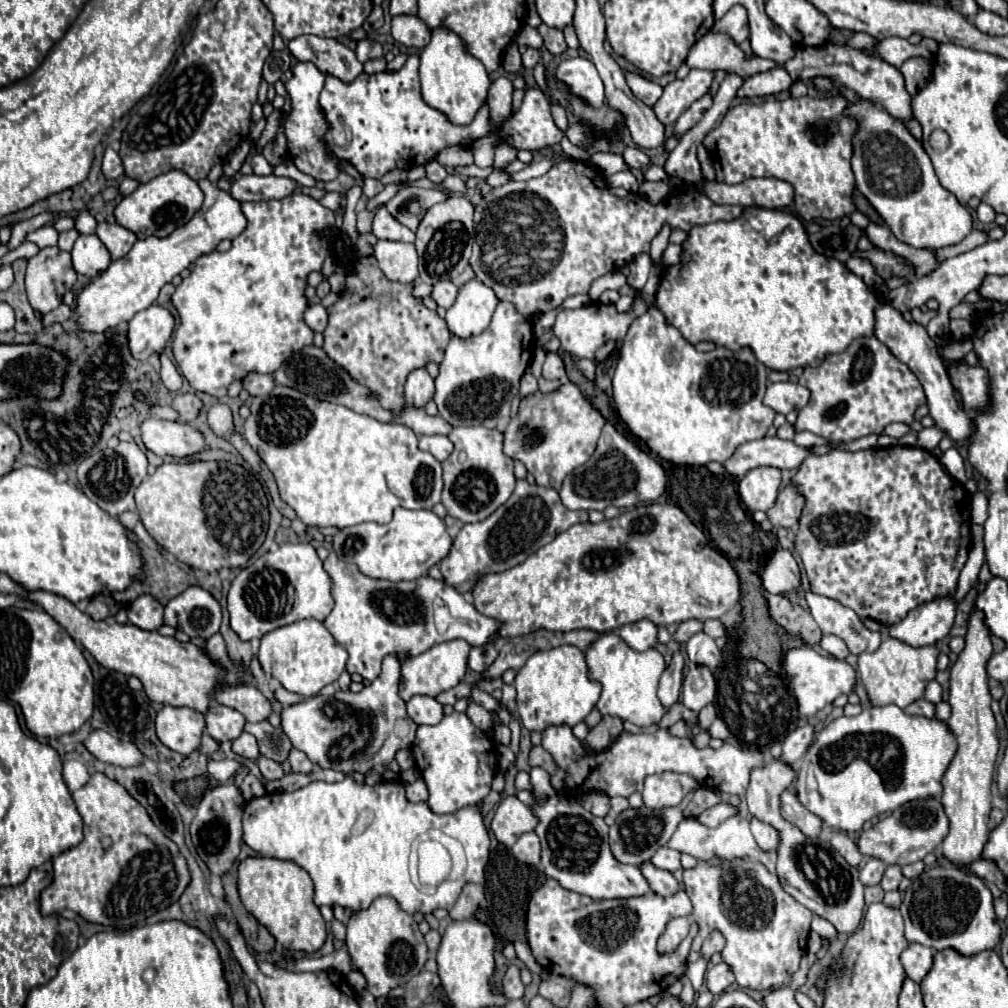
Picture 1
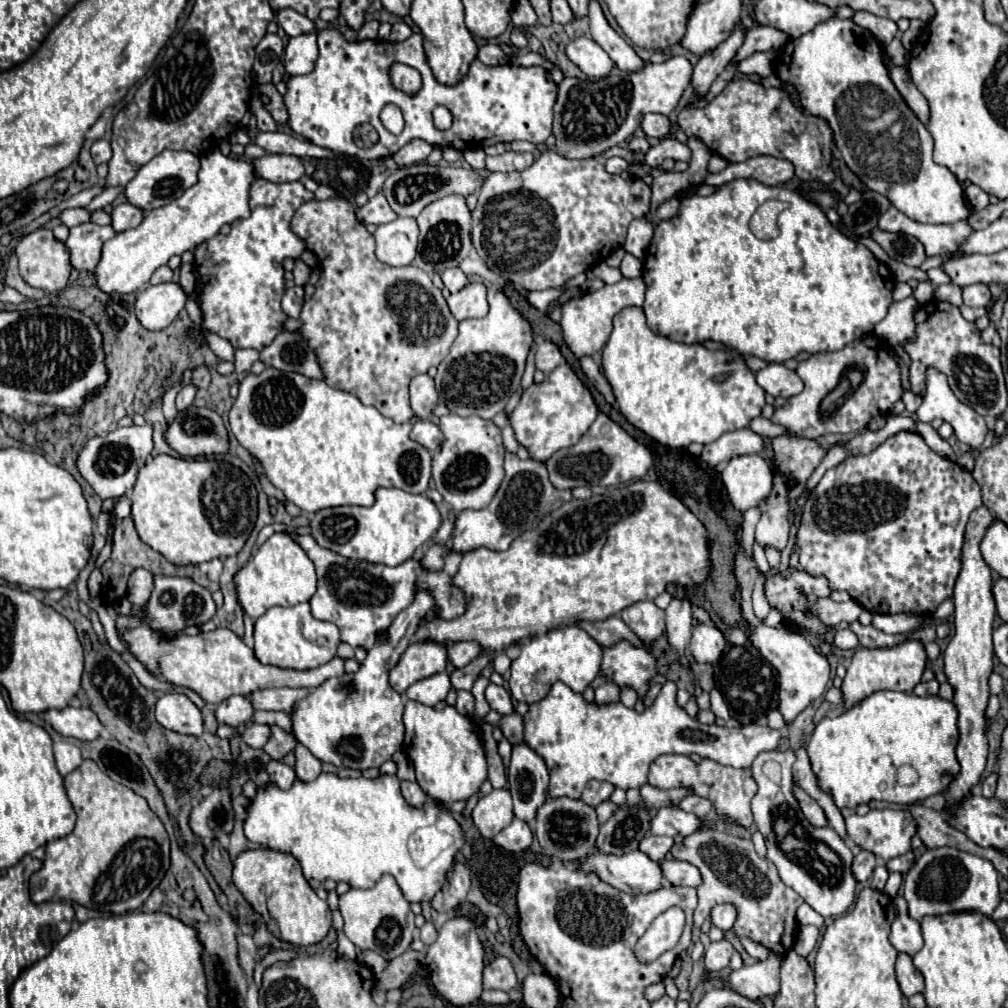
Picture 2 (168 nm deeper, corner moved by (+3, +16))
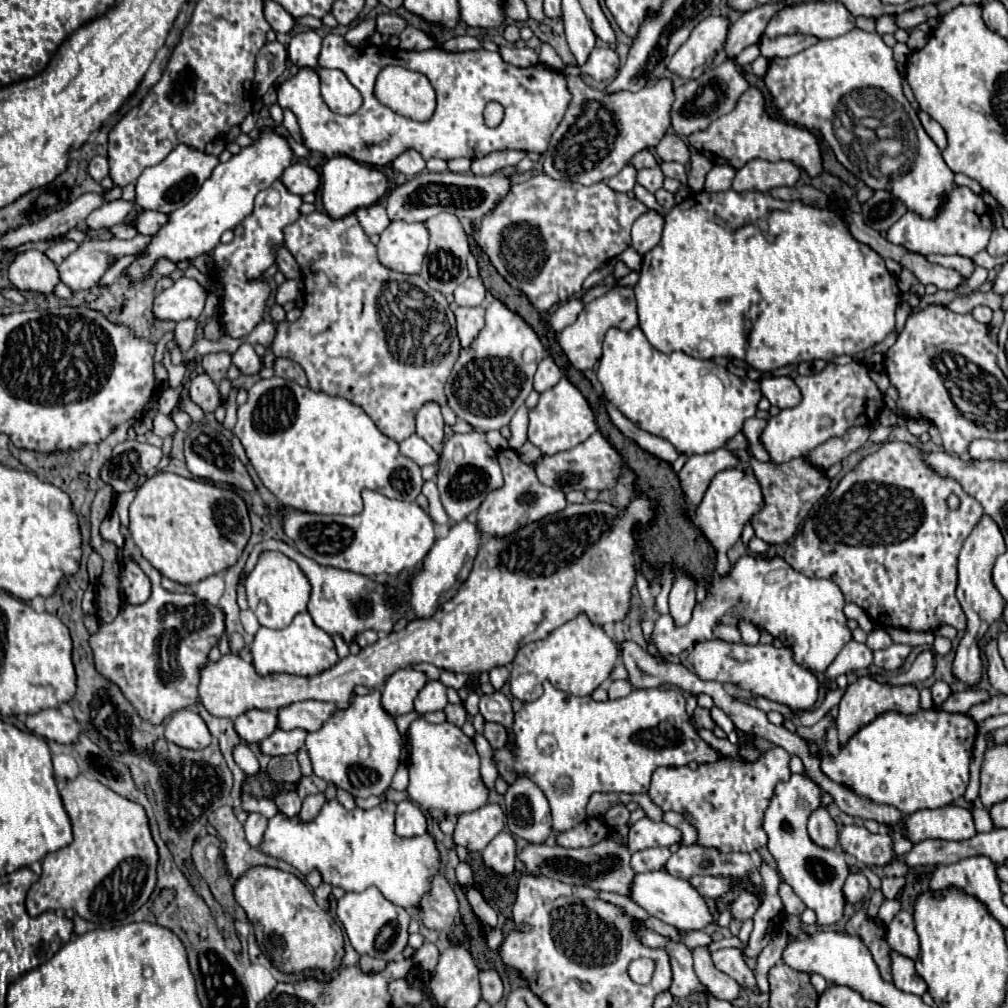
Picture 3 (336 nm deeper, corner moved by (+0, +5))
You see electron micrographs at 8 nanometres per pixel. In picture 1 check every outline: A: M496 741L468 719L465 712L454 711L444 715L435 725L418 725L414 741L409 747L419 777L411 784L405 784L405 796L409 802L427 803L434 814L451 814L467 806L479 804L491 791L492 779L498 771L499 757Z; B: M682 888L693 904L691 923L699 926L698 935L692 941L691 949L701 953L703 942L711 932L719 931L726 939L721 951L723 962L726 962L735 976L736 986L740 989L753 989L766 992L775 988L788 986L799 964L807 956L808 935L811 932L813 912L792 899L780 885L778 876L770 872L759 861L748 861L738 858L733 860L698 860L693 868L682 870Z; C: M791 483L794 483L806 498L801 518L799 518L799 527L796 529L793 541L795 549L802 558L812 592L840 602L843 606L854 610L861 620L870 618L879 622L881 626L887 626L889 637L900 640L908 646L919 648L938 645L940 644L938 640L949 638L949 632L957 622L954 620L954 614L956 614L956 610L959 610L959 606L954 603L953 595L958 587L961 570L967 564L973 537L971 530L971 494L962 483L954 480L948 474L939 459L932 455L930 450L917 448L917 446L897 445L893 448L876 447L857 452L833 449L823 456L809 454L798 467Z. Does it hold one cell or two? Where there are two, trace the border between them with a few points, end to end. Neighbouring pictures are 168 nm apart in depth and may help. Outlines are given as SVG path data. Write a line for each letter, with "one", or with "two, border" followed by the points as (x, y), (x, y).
A: two, border (420, 776), (427, 788), (427, 802)
B: one
C: two, border (952, 596), (938, 597), (931, 601), (920, 603), (901, 620), (888, 627)

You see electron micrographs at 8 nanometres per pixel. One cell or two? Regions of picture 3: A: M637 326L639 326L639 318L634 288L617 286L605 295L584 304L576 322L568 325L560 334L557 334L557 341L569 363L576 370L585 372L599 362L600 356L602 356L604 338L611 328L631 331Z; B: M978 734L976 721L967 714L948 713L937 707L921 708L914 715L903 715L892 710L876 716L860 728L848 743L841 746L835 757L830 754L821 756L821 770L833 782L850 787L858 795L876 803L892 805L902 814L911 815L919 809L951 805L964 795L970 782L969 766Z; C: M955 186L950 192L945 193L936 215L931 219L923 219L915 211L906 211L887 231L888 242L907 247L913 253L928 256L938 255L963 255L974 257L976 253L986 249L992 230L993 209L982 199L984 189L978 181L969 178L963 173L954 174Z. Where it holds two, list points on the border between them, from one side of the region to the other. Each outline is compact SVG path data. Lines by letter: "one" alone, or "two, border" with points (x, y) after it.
A: one
B: one
C: two, border (955, 184), (967, 186), (977, 194), (980, 194)

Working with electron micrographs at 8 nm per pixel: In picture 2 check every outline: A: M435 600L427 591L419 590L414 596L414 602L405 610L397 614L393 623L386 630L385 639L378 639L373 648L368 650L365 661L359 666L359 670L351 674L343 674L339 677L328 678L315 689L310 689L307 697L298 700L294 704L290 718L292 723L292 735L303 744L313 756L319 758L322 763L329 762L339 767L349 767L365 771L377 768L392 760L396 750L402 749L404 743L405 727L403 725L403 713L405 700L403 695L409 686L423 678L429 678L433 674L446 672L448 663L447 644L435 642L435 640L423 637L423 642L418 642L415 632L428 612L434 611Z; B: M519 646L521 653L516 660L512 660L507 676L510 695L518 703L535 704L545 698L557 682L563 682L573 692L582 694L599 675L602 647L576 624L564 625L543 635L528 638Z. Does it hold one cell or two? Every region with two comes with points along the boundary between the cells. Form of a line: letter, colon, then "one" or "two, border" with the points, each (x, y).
A: two, border (415, 638), (404, 650), (388, 676), (390, 685), (402, 696)
B: one

